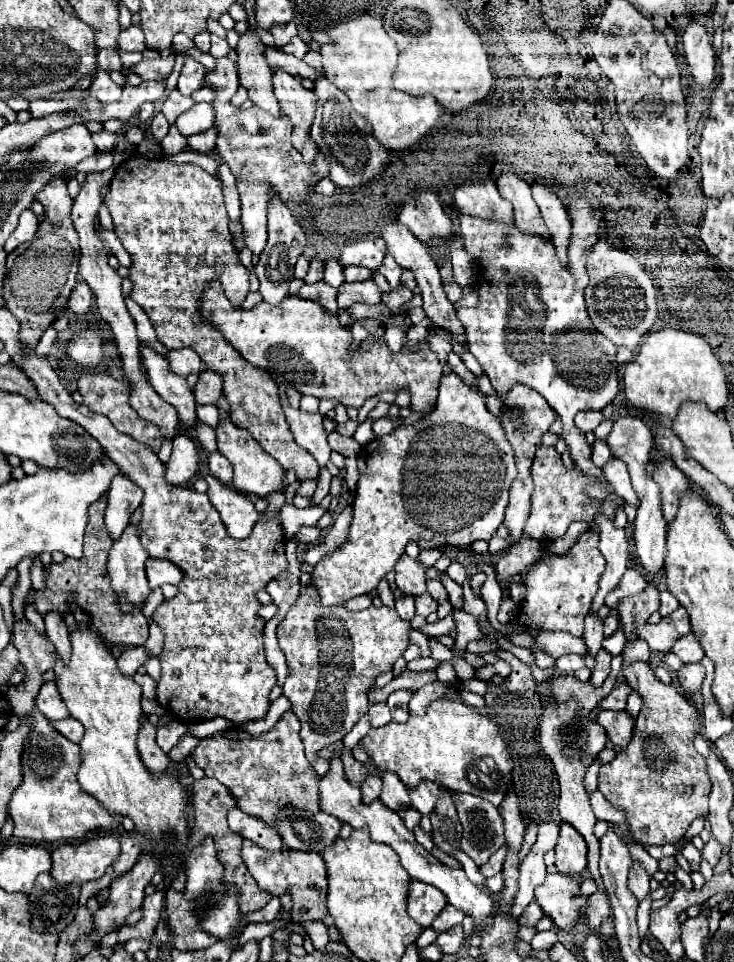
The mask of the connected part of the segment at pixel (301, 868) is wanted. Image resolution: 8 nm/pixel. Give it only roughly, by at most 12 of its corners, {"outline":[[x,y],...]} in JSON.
{"outline":[[243,840],[261,890],[291,894],[293,922],[327,914],[319,854],[271,854]]}

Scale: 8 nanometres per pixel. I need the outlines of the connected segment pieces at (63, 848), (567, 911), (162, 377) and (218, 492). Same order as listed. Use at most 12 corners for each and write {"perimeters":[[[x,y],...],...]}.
{"perimeters":[[[119,836],[61,844],[51,854],[59,884],[99,880],[119,854]],[[547,874],[535,902],[569,932],[585,922],[587,898],[579,880]],[[141,346],[143,370],[169,402],[185,430],[197,414],[187,380],[173,374],[165,356]],[[213,476],[207,496],[235,540],[245,540],[259,518],[247,494]]]}

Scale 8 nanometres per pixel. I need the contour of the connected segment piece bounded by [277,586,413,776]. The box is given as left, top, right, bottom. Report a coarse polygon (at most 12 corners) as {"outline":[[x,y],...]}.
{"outline":[[313,586],[277,626],[283,696],[311,766],[367,712],[407,650],[393,608],[325,608]]}

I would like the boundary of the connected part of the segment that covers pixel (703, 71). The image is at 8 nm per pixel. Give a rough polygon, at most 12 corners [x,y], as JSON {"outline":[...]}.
{"outline":[[683,30],[685,58],[701,88],[715,80],[717,60],[707,30]]}

